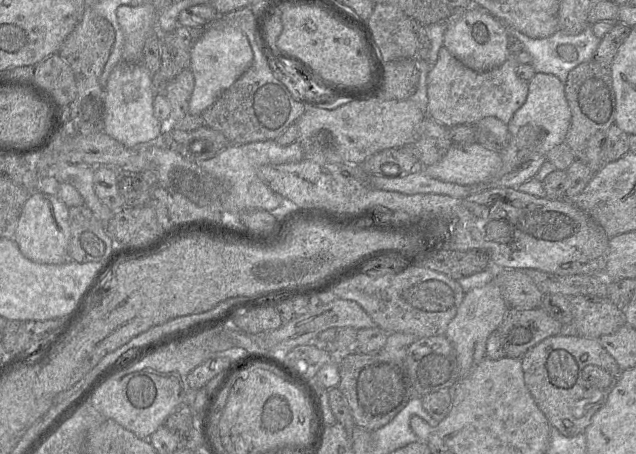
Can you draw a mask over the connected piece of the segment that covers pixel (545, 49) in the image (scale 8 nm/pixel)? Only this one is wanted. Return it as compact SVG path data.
M505 25L507 34L516 37L531 55L531 65L536 73L552 74L565 82L569 72L583 62L594 59L600 39L591 28L586 28L579 34L567 34L557 30L551 36L545 38L531 38L517 29Z

